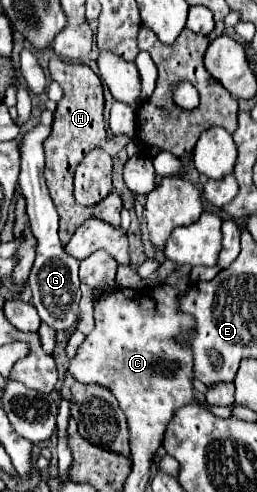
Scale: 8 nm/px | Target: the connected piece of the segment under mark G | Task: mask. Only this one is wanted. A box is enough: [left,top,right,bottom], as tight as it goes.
[19,125,81,331]

